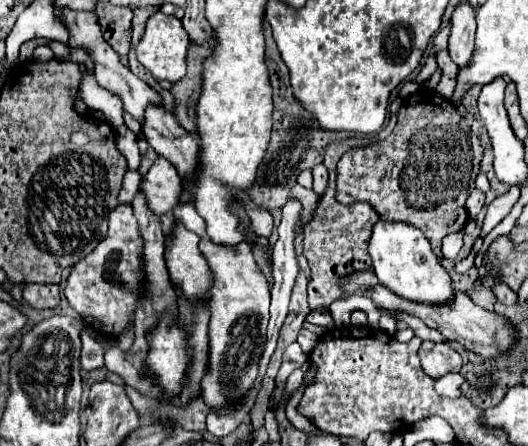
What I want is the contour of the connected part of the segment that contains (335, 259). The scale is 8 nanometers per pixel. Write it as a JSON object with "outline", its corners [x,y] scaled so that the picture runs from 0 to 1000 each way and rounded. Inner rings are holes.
{"outline":[[[638,321],[619,325],[612,365],[623,379],[623,419],[604,446],[589,504],[574,509],[574,572],[581,576],[585,599],[589,599],[589,626],[585,626],[585,688],[589,693],[623,688],[634,670],[646,670],[650,648],[642,643],[642,626],[672,608],[691,608],[703,599],[695,540],[718,487],[703,460],[691,460],[691,455],[650,460],[634,446],[634,397],[638,397],[642,357],[646,357],[646,330],[638,330]]]}

